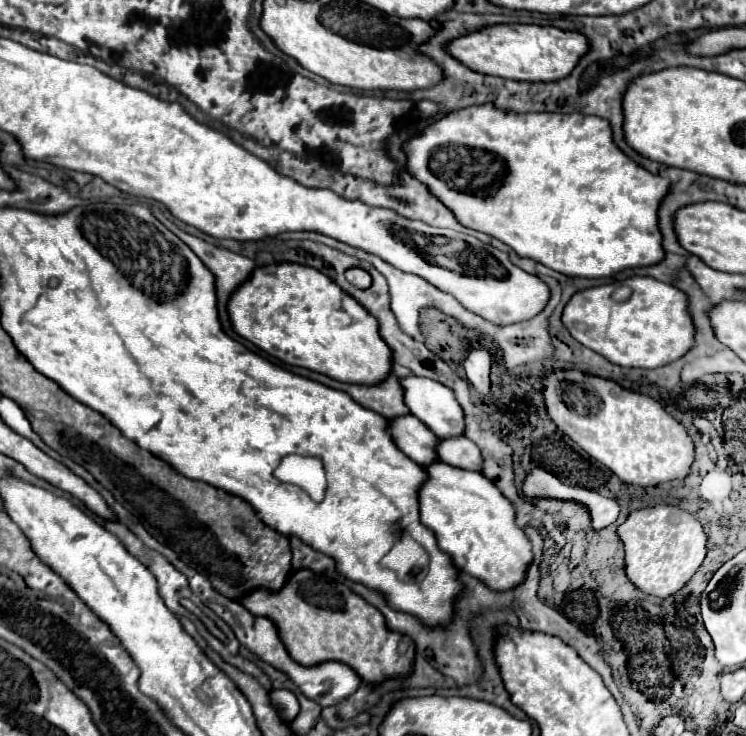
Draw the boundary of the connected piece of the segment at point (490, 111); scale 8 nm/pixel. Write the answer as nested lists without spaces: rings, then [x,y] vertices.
[[[492,104],[472,106],[458,112],[450,112],[438,122],[430,124],[420,136],[412,138],[406,144],[408,154],[408,170],[424,182],[438,198],[444,202],[460,220],[462,226],[490,234],[498,238],[500,242],[508,244],[518,256],[532,258],[556,272],[562,272],[566,276],[582,276],[582,278],[608,278],[614,276],[626,268],[640,268],[640,266],[654,266],[660,264],[666,258],[666,250],[662,246],[662,234],[658,228],[658,210],[664,202],[664,198],[670,194],[670,182],[662,176],[654,176],[642,166],[638,166],[634,160],[630,160],[614,142],[612,142],[612,130],[608,120],[598,116],[584,116],[584,114],[512,114],[494,108]]]

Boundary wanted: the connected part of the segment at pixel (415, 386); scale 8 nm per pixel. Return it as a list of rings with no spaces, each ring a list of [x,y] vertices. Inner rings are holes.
[[[410,376],[402,380],[404,402],[438,438],[464,434],[464,412],[448,386],[436,380]]]

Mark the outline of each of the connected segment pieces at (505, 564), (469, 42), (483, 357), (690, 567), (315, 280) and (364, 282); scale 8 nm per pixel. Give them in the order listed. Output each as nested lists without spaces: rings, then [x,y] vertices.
[[[438,462],[424,468],[428,472],[428,482],[418,492],[420,498],[420,522],[436,534],[438,546],[452,556],[454,566],[460,572],[466,572],[478,578],[484,586],[494,592],[506,592],[508,588],[516,588],[526,580],[528,564],[532,564],[532,542],[524,536],[524,530],[516,524],[516,514],[512,502],[500,494],[500,490],[484,478],[480,472],[470,472],[462,468],[454,468],[450,464]]]
[[[496,24],[452,40],[448,44],[448,52],[480,74],[524,82],[552,82],[566,78],[574,70],[580,56],[588,52],[588,38],[580,32],[560,30],[554,26]]]
[[[474,346],[468,356],[464,358],[464,370],[466,370],[466,378],[474,384],[474,388],[482,394],[488,396],[490,390],[490,352],[484,346]]]
[[[654,506],[632,512],[624,524],[618,526],[618,536],[624,544],[626,554],[626,574],[630,582],[644,594],[656,596],[656,598],[668,598],[676,594],[680,588],[686,586],[686,582],[696,574],[700,568],[704,556],[706,556],[706,534],[700,526],[700,522],[690,514],[676,506]]]
[[[288,262],[256,268],[246,284],[242,284],[238,292],[232,294],[228,312],[236,334],[266,354],[282,360],[284,364],[302,366],[348,384],[380,384],[380,380],[392,372],[392,352],[388,352],[388,344],[380,340],[376,318],[368,316],[364,306],[356,304],[340,286],[336,286],[328,276],[316,272],[314,268]]]
[[[350,268],[346,272],[346,280],[358,288],[368,288],[372,284],[372,276],[362,268]]]

